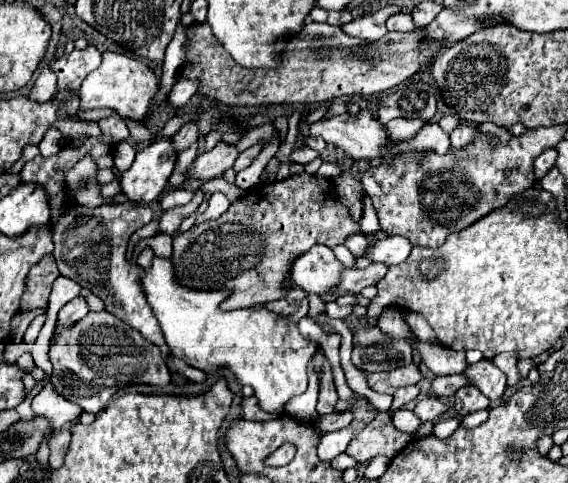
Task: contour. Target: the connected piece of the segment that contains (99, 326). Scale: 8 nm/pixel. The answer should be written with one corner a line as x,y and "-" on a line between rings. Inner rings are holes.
90,311
78,323
62,327
62,331
56,329
50,339
48,357
54,365
50,379
54,391
94,415
108,405
112,395
130,383
166,385
172,377
160,347
144,339
136,329
112,313

